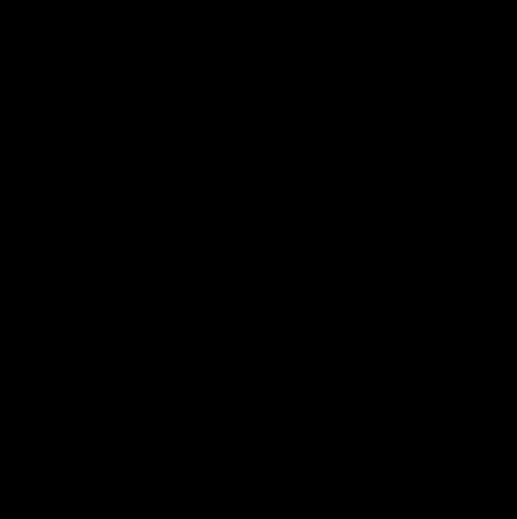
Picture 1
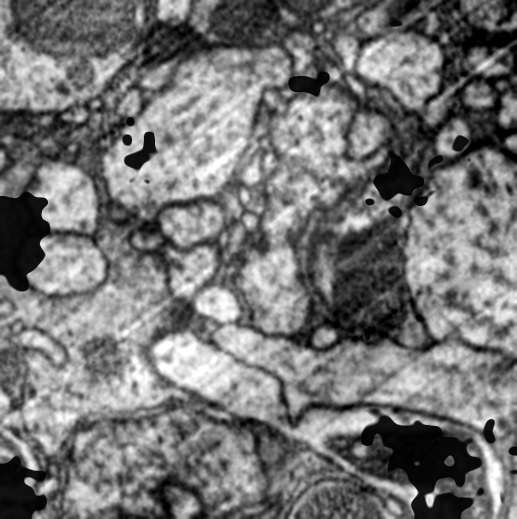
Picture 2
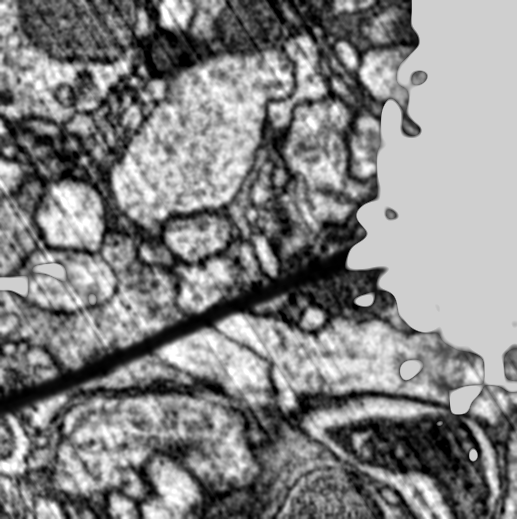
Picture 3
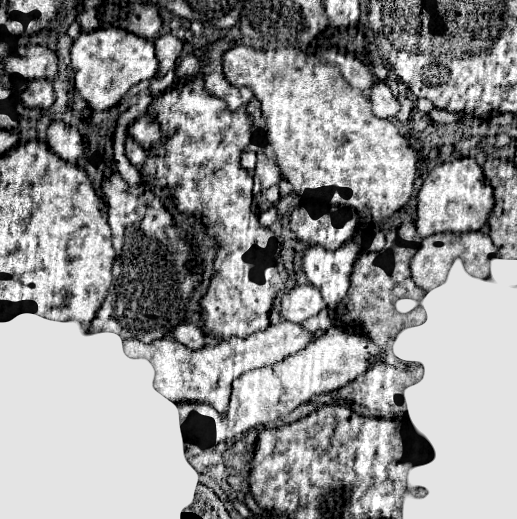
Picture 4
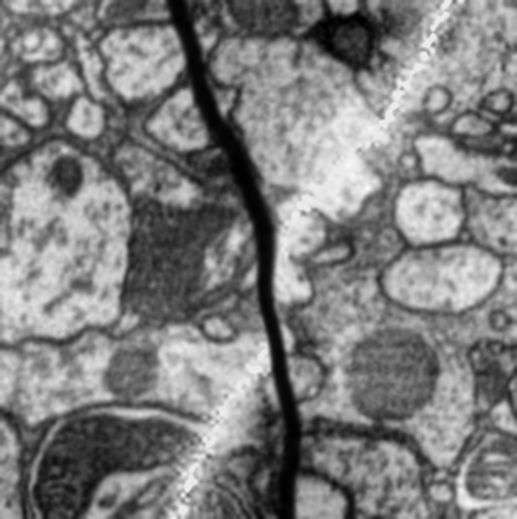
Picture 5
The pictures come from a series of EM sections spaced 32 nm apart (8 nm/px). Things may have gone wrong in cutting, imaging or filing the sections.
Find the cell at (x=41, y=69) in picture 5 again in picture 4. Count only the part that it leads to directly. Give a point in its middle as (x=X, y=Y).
(x=39, y=95)

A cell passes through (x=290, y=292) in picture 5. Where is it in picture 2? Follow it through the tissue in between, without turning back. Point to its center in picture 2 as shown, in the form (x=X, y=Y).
(x=189, y=271)

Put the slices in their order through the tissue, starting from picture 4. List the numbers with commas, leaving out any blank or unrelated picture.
4, 2, 3, 5

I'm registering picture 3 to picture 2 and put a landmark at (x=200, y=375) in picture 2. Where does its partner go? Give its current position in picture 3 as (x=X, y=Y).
(x=191, y=355)

